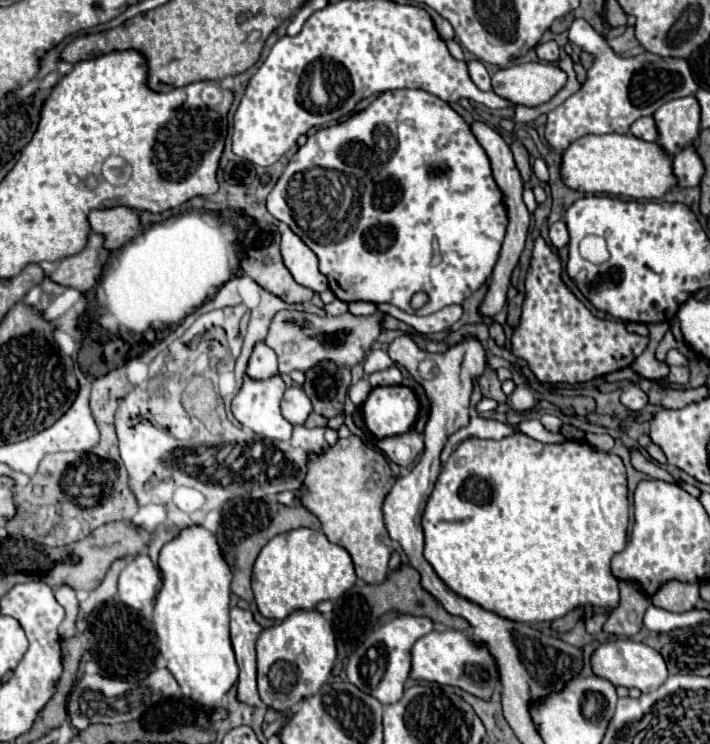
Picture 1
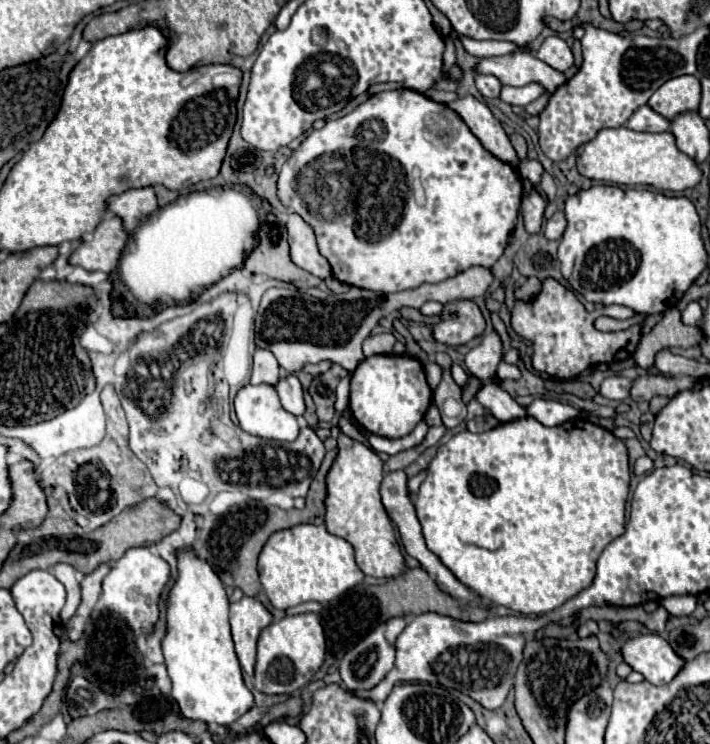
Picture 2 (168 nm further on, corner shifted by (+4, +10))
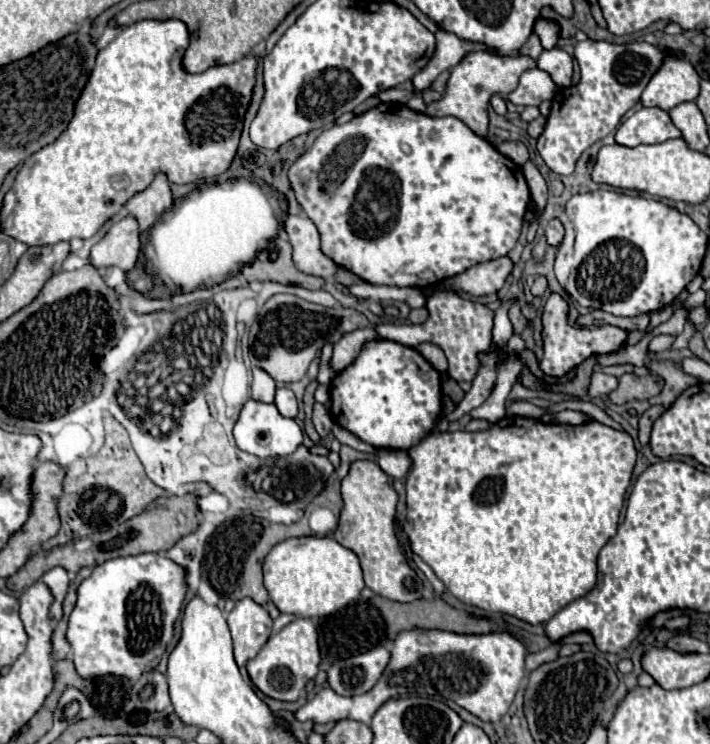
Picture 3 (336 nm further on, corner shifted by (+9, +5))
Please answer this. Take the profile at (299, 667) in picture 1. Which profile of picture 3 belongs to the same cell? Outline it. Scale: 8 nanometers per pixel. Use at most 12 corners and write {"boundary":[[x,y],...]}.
{"boundary":[[294,619],[248,661],[268,697],[296,701],[320,663],[318,633]]}

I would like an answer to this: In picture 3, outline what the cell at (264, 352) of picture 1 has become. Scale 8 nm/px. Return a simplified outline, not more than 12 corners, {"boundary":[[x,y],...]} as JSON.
{"boundary":[[254,369],[252,399],[274,403],[276,381]]}

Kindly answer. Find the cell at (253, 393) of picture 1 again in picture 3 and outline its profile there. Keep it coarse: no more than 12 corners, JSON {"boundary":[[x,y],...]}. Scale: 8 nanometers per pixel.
{"boundary":[[248,401],[236,445],[256,457],[286,457],[302,429],[276,405]]}

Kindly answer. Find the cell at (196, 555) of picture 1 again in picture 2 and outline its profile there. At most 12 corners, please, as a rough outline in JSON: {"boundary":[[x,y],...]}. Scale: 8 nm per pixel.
{"boundary":[[175,550],[161,642],[189,720],[231,724],[253,706],[225,586]]}

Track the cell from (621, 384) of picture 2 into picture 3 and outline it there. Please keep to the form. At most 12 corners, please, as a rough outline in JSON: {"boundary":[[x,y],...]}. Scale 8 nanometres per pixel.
{"boundary":[[594,371],[590,397],[606,399],[618,387],[618,379]]}

